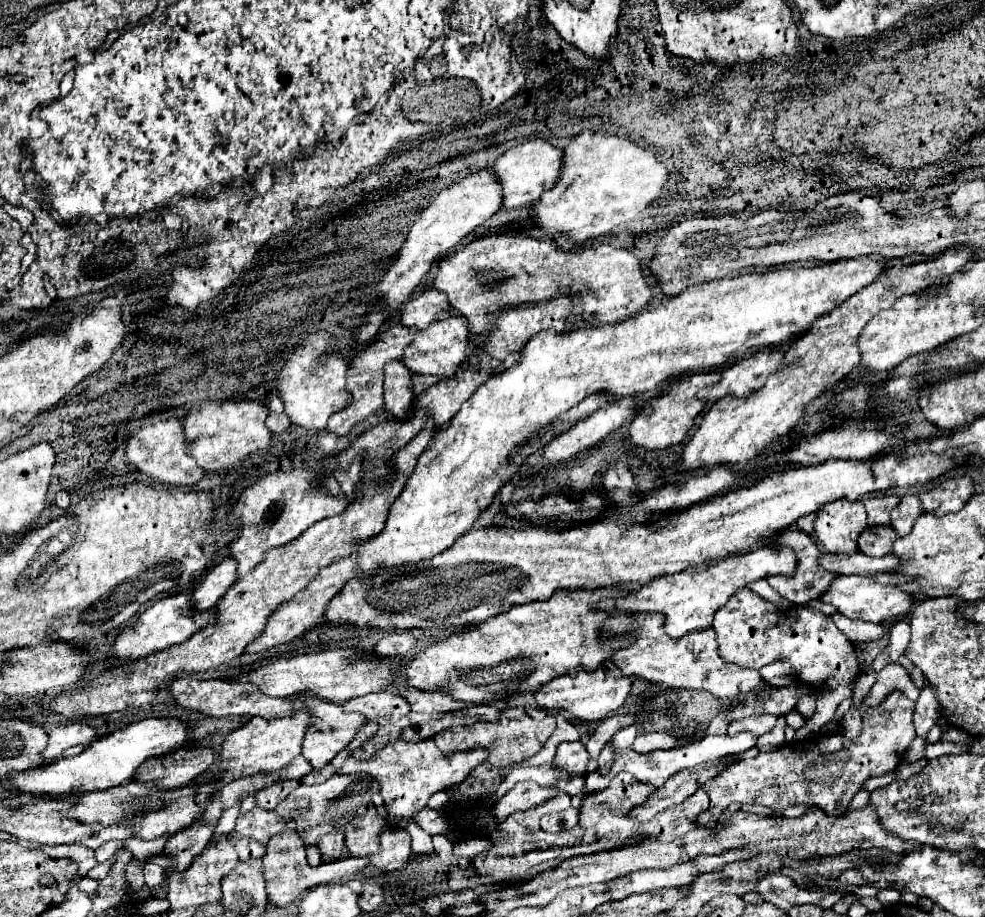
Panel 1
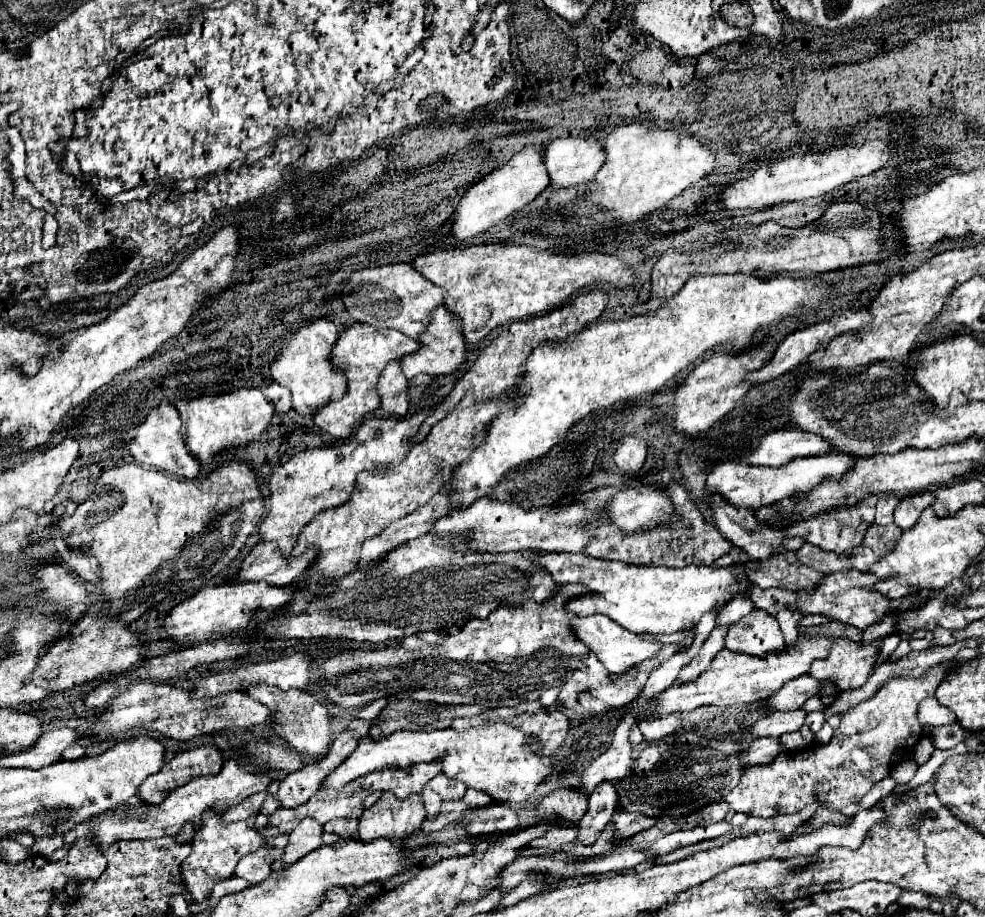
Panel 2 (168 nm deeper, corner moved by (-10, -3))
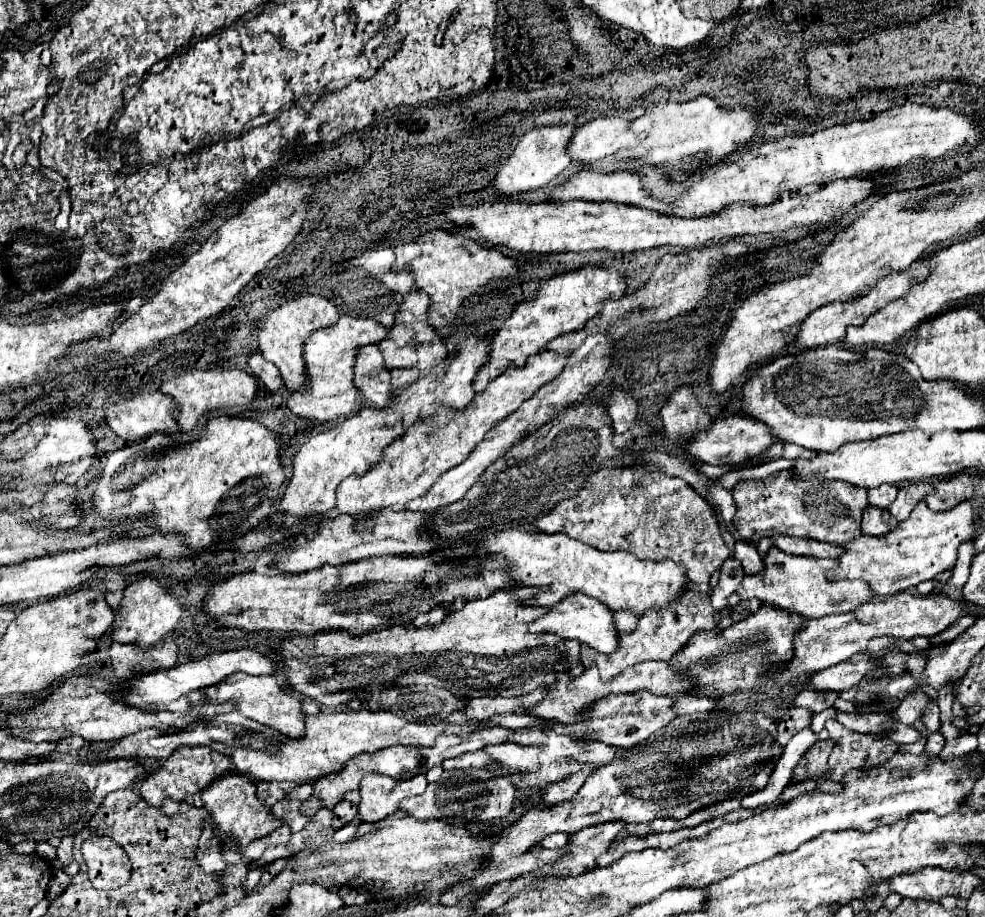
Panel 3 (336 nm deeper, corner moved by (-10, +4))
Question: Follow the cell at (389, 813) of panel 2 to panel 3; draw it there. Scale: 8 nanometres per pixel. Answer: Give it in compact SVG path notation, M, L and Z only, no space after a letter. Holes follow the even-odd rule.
M381 773L367 775L359 787L361 791L359 817L363 823L377 823L393 815L403 799L421 795L425 787L427 787L425 775L417 775L411 779L395 779Z

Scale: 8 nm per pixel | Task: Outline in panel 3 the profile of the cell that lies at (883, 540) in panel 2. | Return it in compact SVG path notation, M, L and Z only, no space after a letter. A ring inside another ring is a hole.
M865 507L863 511L863 519L861 519L861 531L865 535L887 535L887 531L891 531L897 525L897 519L893 519L893 515L889 515L887 509L879 509L879 507Z

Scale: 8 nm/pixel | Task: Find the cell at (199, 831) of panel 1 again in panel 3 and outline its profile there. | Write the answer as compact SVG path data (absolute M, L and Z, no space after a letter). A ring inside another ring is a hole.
M261 781L257 783L257 797L267 805L273 807L277 801L281 801L283 797L287 797L295 785L301 785L303 781Z

